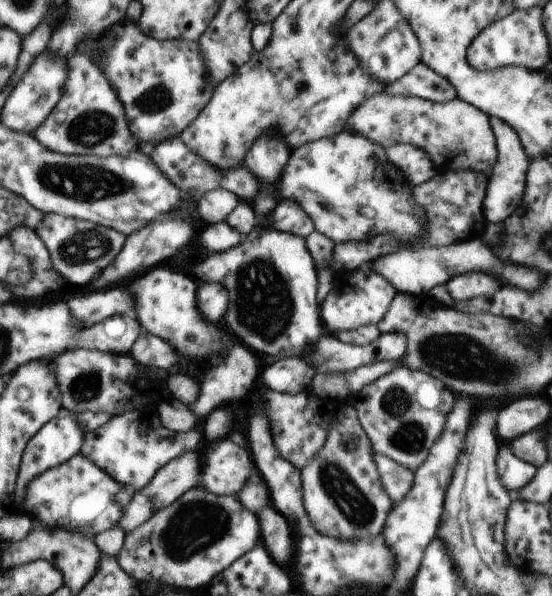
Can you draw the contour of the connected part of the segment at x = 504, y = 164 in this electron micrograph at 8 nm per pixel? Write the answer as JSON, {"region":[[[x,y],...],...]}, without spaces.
{"region":[[[489,116],[489,123],[495,133],[498,158],[489,176],[487,197],[485,197],[483,205],[485,205],[485,217],[491,223],[499,223],[501,219],[507,219],[513,213],[515,205],[521,201],[523,187],[525,187],[525,171],[527,171],[529,163],[527,163],[527,153],[519,141],[517,133],[497,117]]]}

